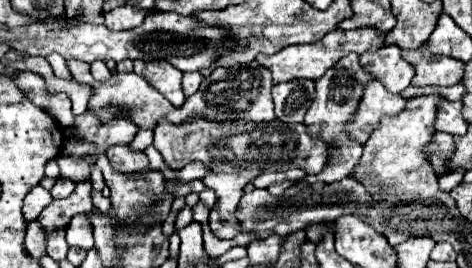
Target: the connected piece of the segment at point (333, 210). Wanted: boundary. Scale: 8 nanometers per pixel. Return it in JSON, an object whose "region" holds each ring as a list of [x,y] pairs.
{"region":[[[350,175],[334,183],[298,181],[278,197],[270,195],[266,189],[254,189],[252,193],[244,193],[240,199],[236,217],[242,223],[242,231],[254,231],[258,239],[266,239],[272,233],[288,235],[298,229],[306,229],[312,223],[334,223],[336,217],[342,215],[368,215],[372,207],[376,207],[372,193],[368,193],[368,189]]]}

